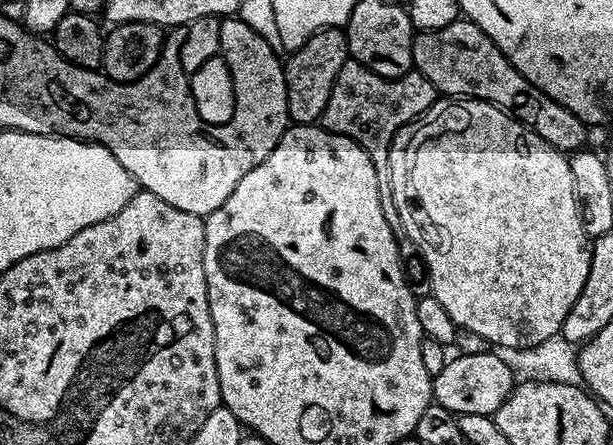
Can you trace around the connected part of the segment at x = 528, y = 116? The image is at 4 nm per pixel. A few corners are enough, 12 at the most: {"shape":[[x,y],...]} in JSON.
{"shape":[[466,18],[412,38],[412,63],[448,98],[485,100],[550,146],[589,129]]}

